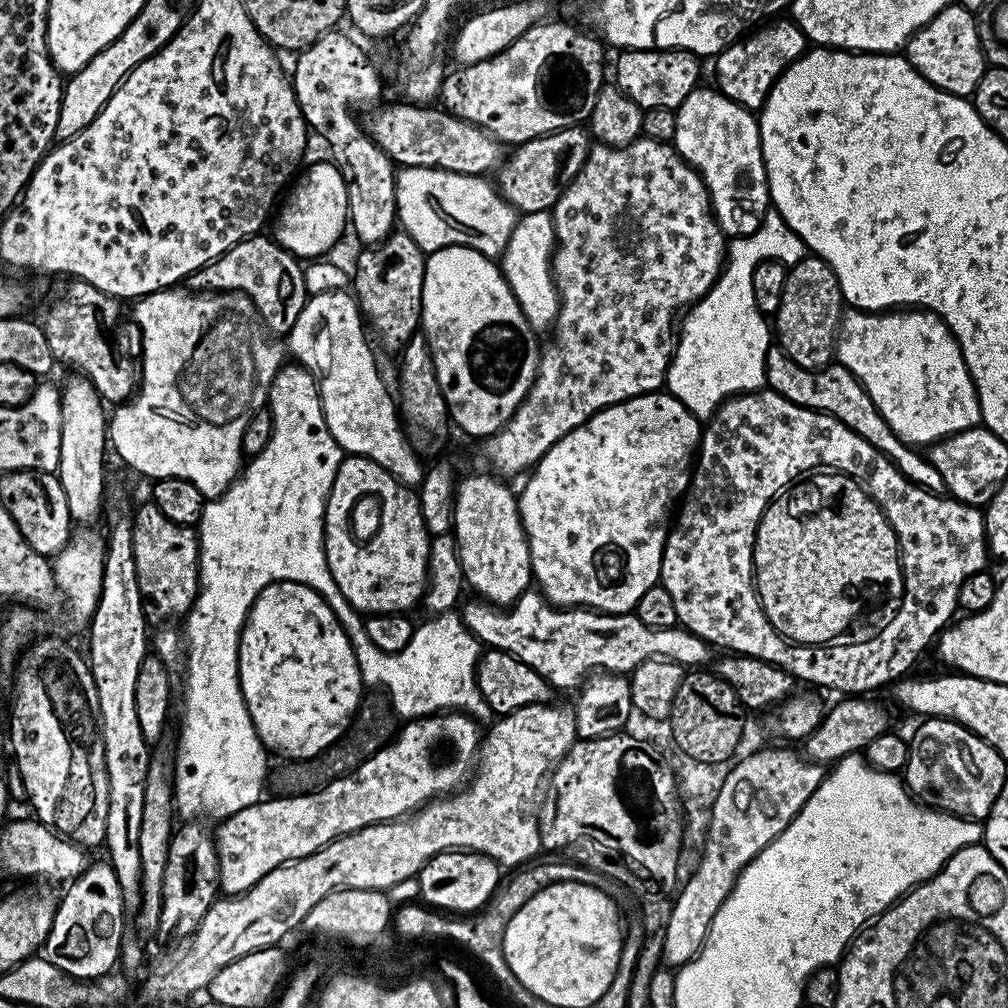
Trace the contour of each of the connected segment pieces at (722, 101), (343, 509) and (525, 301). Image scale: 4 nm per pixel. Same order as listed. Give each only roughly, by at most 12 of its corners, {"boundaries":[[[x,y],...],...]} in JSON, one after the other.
{"boundaries":[[[715,87],[676,109],[671,143],[725,237],[769,211],[760,121]],[[345,455],[324,553],[361,614],[411,613],[429,543],[419,495]],[[551,212],[516,221],[502,271],[529,321],[551,325],[560,296]]]}

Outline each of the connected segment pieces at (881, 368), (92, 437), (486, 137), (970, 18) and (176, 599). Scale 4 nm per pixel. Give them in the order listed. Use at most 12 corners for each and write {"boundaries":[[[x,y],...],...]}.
{"boundaries":[[[935,312],[847,324],[836,356],[892,433],[931,446],[981,423]],[[83,374],[63,385],[58,475],[73,521],[106,500],[106,412]],[[399,103],[366,124],[400,168],[478,176],[500,141],[436,106]],[[948,7],[910,37],[927,83],[971,97],[986,71],[976,16]],[[145,502],[132,517],[145,621],[187,617],[200,538]]]}

